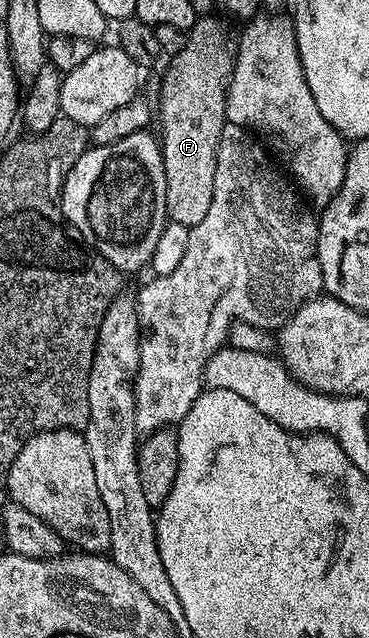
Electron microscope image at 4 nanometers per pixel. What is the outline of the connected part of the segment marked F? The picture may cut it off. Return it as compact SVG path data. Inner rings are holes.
M199 16L191 30L186 31L185 48L170 55L167 71L163 74L163 83L159 86L159 106L157 102L157 126L163 147L165 164L165 204L167 218L187 227L201 224L213 204L213 176L217 172L217 144L227 121L227 85L231 83L235 67L237 38L227 31L222 17Z

